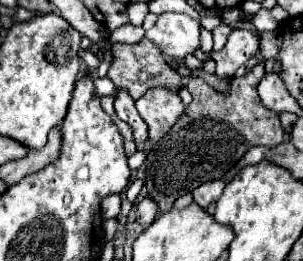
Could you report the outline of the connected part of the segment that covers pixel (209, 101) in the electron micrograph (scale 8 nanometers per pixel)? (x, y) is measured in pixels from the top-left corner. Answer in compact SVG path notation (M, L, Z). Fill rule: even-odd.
M255 66L245 76L231 78L229 92L219 92L201 78L191 78L187 88L193 102L185 108L177 124L151 146L145 160L145 188L161 212L171 210L179 196L193 192L197 186L223 178L229 172L229 160L233 168L251 146L279 146L285 140L277 112L265 108L259 100L257 84L263 76L265 68Z

